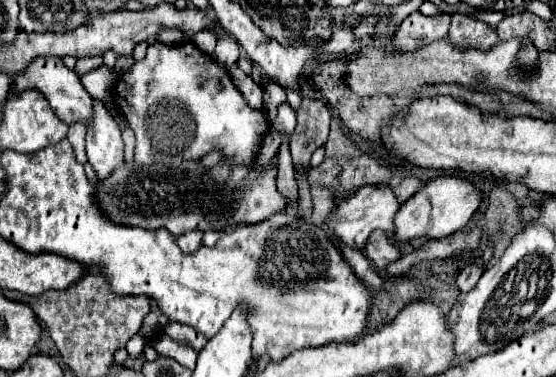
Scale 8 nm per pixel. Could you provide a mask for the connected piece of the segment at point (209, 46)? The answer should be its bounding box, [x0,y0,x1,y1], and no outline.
[193,31,217,53]

